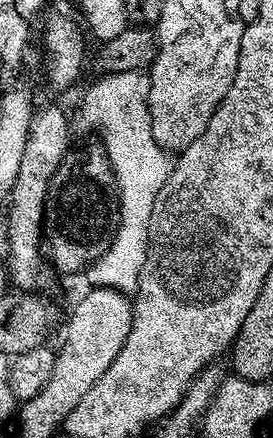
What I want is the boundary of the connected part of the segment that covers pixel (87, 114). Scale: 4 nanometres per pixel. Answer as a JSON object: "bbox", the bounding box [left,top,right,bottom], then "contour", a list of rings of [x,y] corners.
{"bbox":[81,69,171,295],"contour":[[[132,69],[101,75],[85,93],[81,117],[101,136],[98,137],[100,144],[104,145],[105,154],[115,171],[121,195],[121,224],[109,249],[88,266],[87,274],[94,286],[133,295],[139,287],[147,259],[151,207],[155,207],[155,199],[159,191],[163,191],[163,183],[167,183],[171,168],[170,154],[155,143],[155,135],[151,131],[148,72]]]}

